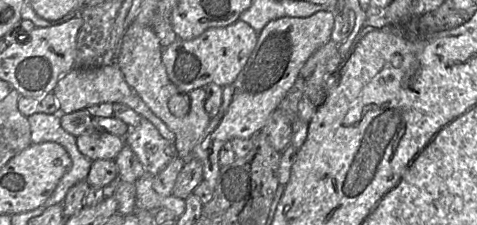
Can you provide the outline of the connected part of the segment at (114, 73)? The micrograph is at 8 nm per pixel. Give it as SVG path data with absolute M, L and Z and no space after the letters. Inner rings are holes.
M115 64L87 69L73 68L58 80L52 93L60 103L61 114L84 110L87 107L100 103L125 104L134 109L142 118L150 121L156 127L162 137L174 142L174 134L130 88L125 81L121 70Z

